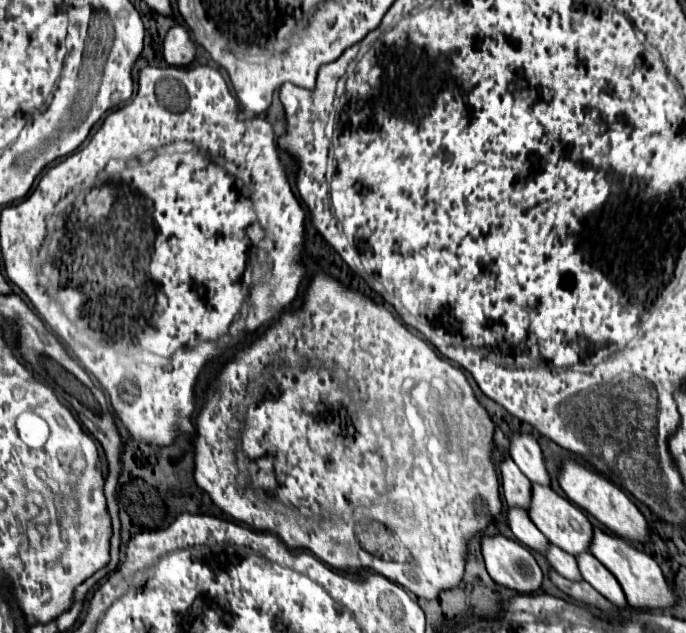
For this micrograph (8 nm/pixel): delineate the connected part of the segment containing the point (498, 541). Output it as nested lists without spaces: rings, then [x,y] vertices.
[[[502,534],[482,540],[482,556],[490,578],[504,588],[518,594],[538,592],[542,586],[542,570],[532,552],[520,542],[504,538]]]

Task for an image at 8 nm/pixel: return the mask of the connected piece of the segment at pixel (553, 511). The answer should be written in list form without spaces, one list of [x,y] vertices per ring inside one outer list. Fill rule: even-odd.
[[[532,486],[532,504],[530,504],[530,520],[536,524],[536,528],[540,528],[540,532],[548,538],[550,544],[562,548],[564,552],[578,556],[582,552],[586,552],[590,548],[592,542],[592,524],[586,518],[586,514],[574,506],[572,502],[568,502],[566,498],[558,496],[552,488],[546,486]],[[550,524],[554,524],[554,528],[550,528]]]

